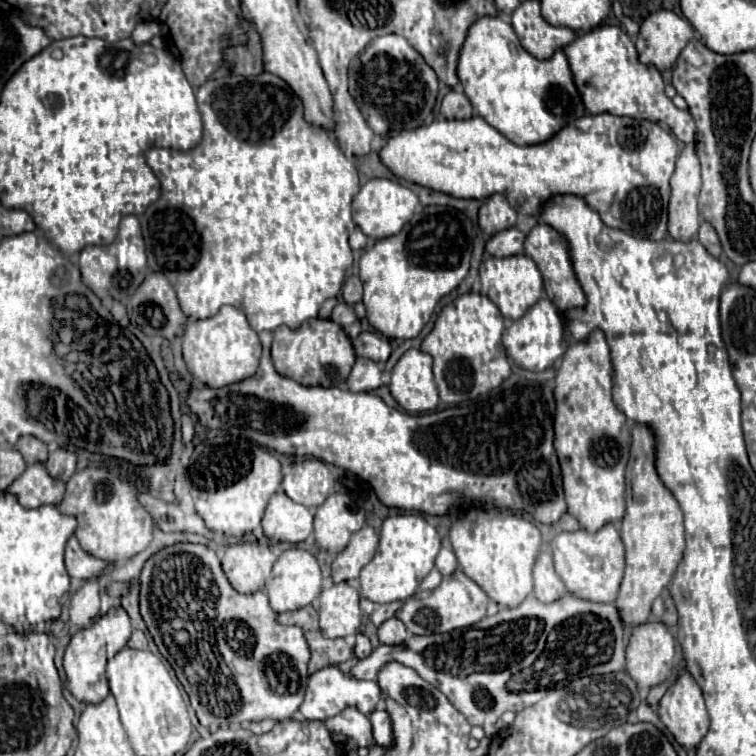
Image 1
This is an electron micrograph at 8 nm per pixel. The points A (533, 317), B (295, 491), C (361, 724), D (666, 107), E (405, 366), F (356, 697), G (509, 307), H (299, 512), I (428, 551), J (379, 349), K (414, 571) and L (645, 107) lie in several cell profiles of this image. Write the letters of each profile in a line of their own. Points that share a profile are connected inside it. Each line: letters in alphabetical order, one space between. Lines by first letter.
A
B
C
D L
E
F
G
H
I K
J

